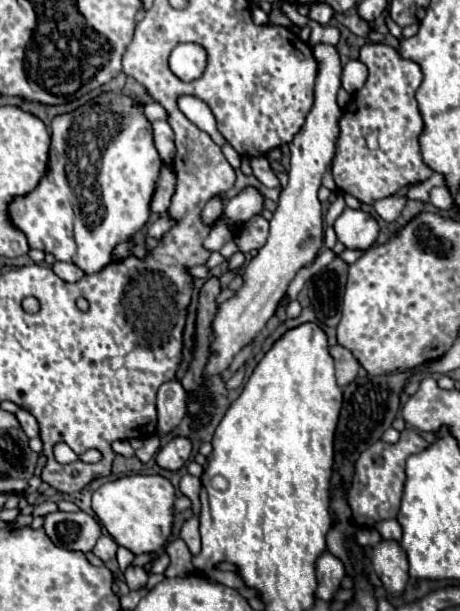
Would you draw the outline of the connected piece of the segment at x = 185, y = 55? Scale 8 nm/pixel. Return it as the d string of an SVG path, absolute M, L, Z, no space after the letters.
M195 43L177 45L169 57L171 71L183 81L193 81L193 79L201 77L205 63L207 63L205 49Z

